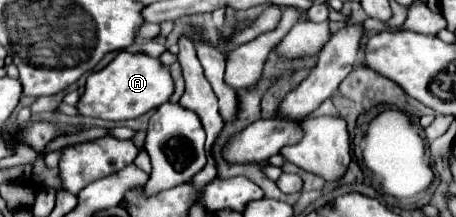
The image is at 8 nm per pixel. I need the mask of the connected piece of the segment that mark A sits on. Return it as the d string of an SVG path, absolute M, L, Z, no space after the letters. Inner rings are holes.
M121 50L103 70L89 74L85 94L79 100L79 114L103 118L103 120L131 120L157 108L173 96L173 78L167 66L159 58L145 52L125 52Z

